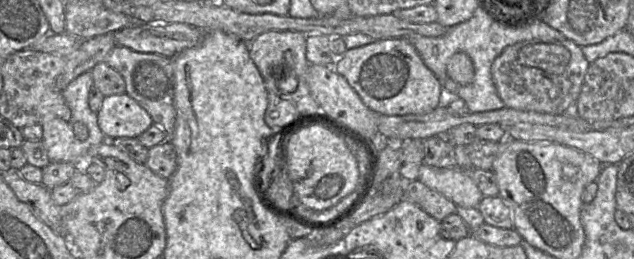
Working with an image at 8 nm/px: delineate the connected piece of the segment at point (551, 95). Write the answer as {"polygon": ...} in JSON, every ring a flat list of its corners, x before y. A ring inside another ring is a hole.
{"polygon":[[531,39,506,47,494,60,491,74,505,107,562,115,577,101,589,66,582,48,570,39]]}

